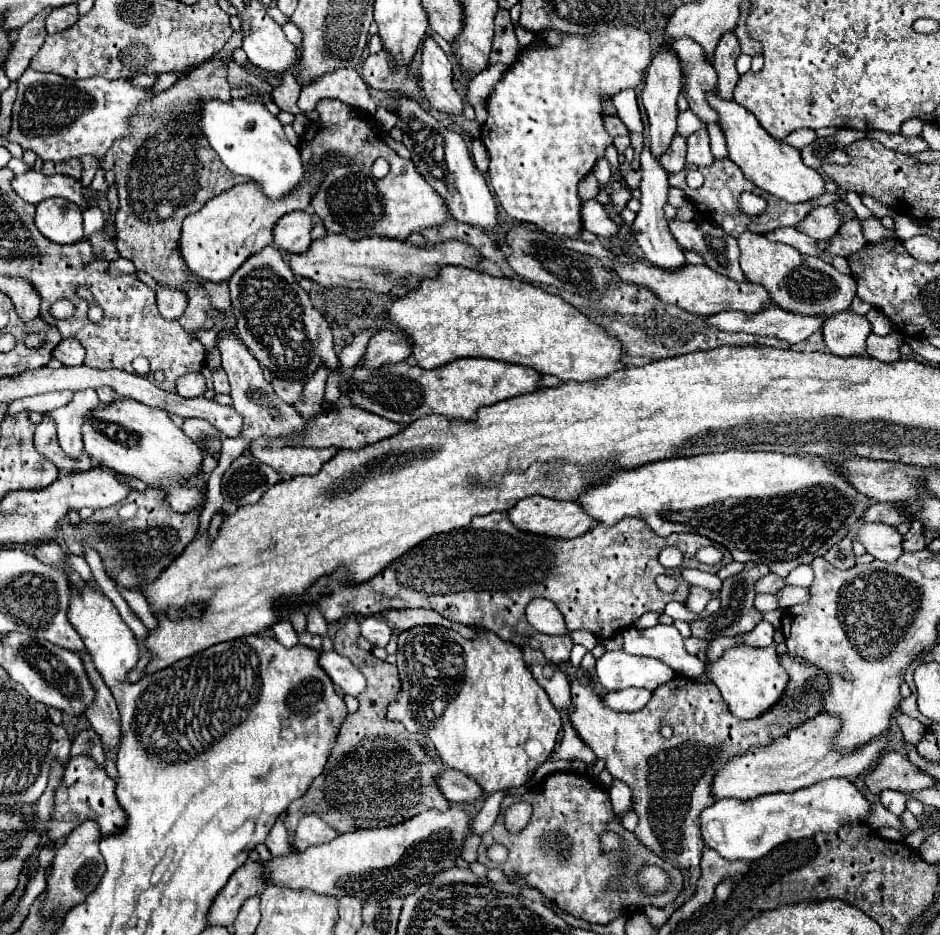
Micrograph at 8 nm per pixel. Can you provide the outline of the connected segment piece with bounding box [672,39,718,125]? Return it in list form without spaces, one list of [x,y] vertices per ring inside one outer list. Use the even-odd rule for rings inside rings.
[[[678,39],[672,43],[672,49],[684,63],[684,91],[692,113],[706,125],[718,125],[718,113],[706,103],[706,91],[716,91],[716,71],[712,63],[692,39]]]

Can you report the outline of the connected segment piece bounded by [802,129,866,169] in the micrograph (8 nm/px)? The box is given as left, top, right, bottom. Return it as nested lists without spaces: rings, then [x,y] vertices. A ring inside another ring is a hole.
[[[840,129],[834,137],[824,137],[816,139],[814,143],[806,145],[802,149],[802,161],[812,167],[820,169],[824,163],[842,163],[846,165],[850,159],[844,153],[844,147],[866,137],[866,131],[856,131],[856,129]]]

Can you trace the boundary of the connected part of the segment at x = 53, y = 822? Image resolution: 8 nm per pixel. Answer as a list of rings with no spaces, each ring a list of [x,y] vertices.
[[[72,757],[66,763],[66,773],[62,785],[56,789],[56,813],[50,819],[50,827],[46,835],[54,841],[60,837],[66,837],[70,831],[74,831],[82,821],[92,819],[100,825],[102,835],[114,835],[118,827],[126,821],[126,815],[122,815],[122,809],[118,807],[118,799],[114,799],[114,779],[106,773],[104,767],[100,767],[90,757]]]

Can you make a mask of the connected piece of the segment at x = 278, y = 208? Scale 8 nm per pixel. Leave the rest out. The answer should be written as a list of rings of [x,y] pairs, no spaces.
[[[306,165],[302,183],[294,187],[296,191],[290,191],[290,195],[284,195],[282,199],[276,201],[266,199],[266,195],[262,195],[262,189],[254,181],[236,185],[226,193],[210,199],[198,213],[188,215],[184,219],[180,237],[180,255],[184,257],[190,271],[214,283],[230,279],[230,275],[250,255],[272,245],[272,229],[282,215],[292,213],[296,209],[306,209],[310,205],[314,191],[318,191],[318,183],[322,183],[322,175],[324,169],[320,165]]]

